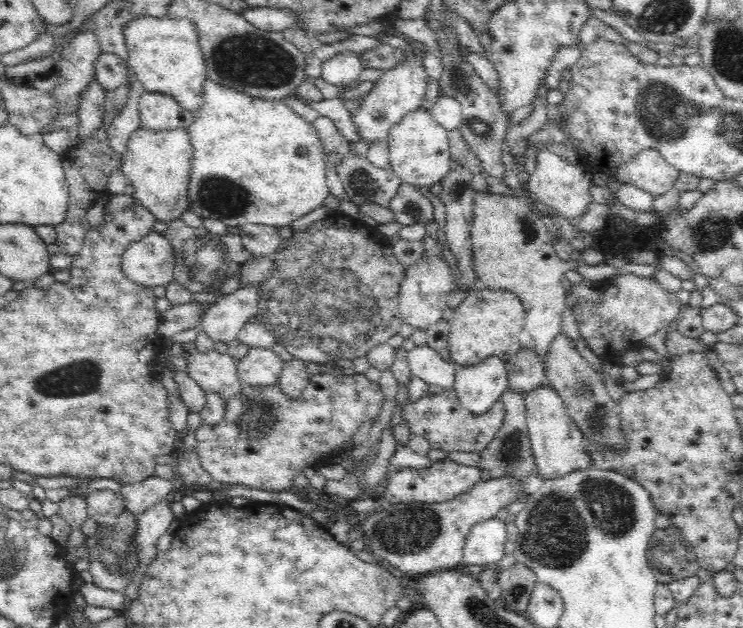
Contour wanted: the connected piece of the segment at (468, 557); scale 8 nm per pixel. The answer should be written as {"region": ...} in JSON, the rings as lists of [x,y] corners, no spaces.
{"region":[[[494,517],[474,524],[470,531],[464,548],[464,566],[475,564],[483,567],[502,560],[504,545],[508,541],[504,520]]]}

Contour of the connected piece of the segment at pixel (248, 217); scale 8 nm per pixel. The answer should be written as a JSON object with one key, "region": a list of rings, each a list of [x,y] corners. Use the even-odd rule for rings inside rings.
{"region":[[[207,78],[204,82],[204,104],[198,108],[196,112],[196,120],[188,126],[188,134],[194,158],[190,164],[190,180],[188,182],[188,203],[189,209],[199,215],[201,218],[211,218],[220,220],[226,226],[242,226],[244,223],[250,224],[267,224],[268,226],[288,226],[294,220],[310,214],[312,210],[324,206],[326,196],[330,194],[330,188],[326,184],[326,160],[324,159],[324,151],[322,151],[322,142],[318,136],[314,125],[307,123],[302,115],[298,115],[292,107],[288,106],[282,100],[274,100],[273,98],[254,98],[248,96],[245,92],[238,92],[233,88],[216,84],[213,80]]]}

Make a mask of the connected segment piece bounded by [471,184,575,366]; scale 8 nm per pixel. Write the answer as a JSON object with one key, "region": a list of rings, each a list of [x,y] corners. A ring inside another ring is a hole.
{"region":[[[521,185],[519,188],[514,189],[516,193],[518,194],[518,197],[512,197],[512,195],[498,195],[495,193],[478,193],[476,192],[476,195],[474,196],[474,216],[473,216],[473,222],[472,222],[472,228],[471,228],[471,245],[472,245],[472,251],[473,251],[473,256],[474,256],[474,271],[476,272],[476,275],[478,275],[478,280],[481,289],[497,289],[498,291],[507,291],[507,292],[512,292],[514,295],[520,296],[520,300],[522,300],[522,304],[524,304],[524,308],[526,308],[526,324],[524,324],[524,330],[518,334],[518,344],[519,348],[525,348],[525,350],[533,350],[541,360],[544,362],[544,366],[546,366],[546,354],[548,354],[548,350],[550,350],[550,344],[554,342],[554,340],[559,336],[559,333],[562,332],[562,314],[564,314],[564,310],[567,308],[567,303],[566,303],[566,298],[567,294],[565,294],[565,289],[564,286],[562,286],[562,278],[564,277],[565,272],[573,269],[575,267],[575,264],[572,261],[567,261],[564,262],[560,260],[560,258],[556,255],[556,252],[554,251],[554,248],[552,247],[552,241],[553,239],[550,236],[550,233],[548,233],[548,230],[546,229],[546,225],[544,225],[544,222],[542,221],[543,214],[538,212],[538,211],[532,211],[530,209],[530,203],[532,202],[532,197],[530,197],[530,192],[529,192],[529,197],[526,196],[526,193],[524,191],[528,191],[528,188],[526,185]]]}

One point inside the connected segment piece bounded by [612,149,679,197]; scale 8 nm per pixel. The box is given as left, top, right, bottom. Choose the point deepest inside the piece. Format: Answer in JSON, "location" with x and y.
{"location":[649,171]}

